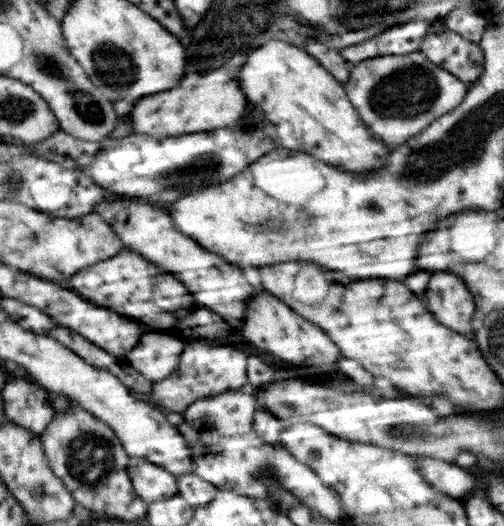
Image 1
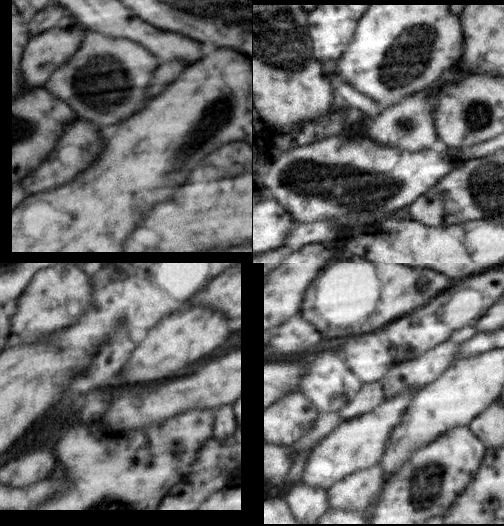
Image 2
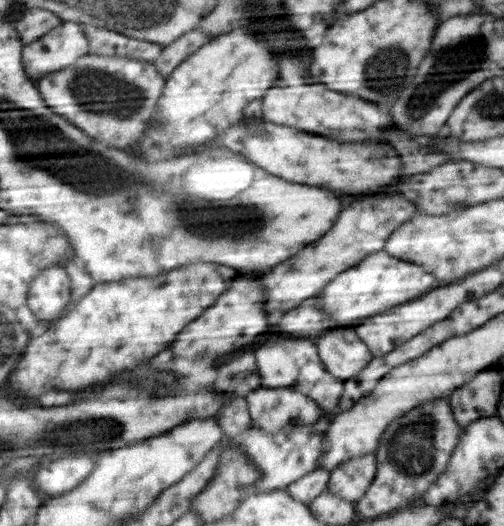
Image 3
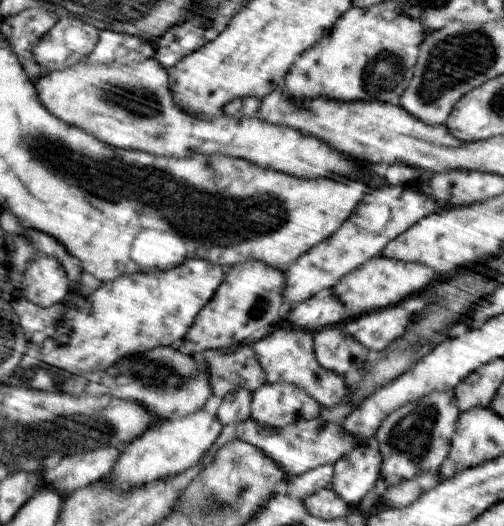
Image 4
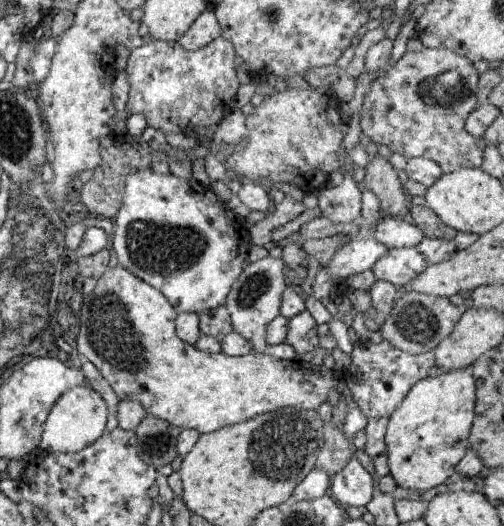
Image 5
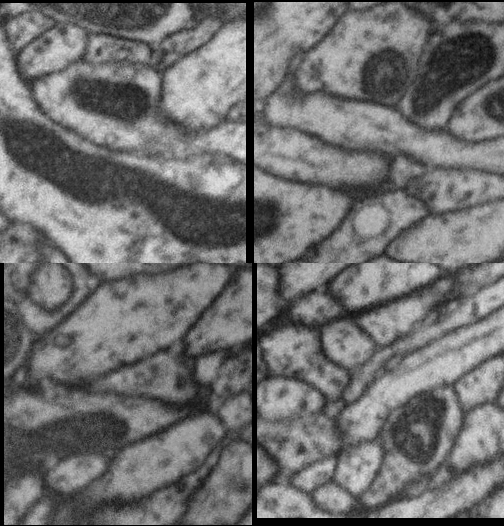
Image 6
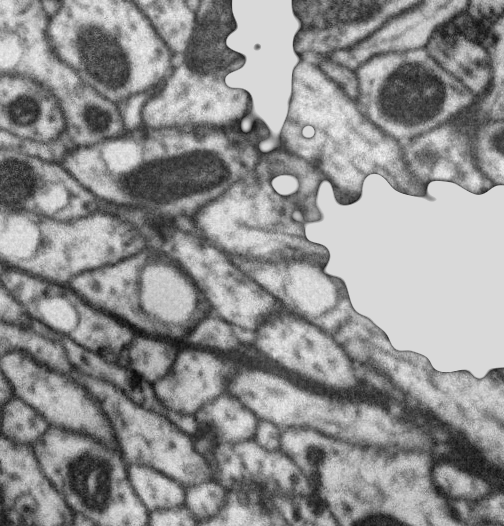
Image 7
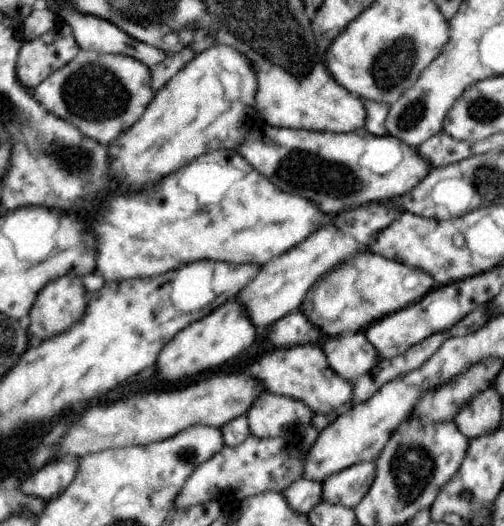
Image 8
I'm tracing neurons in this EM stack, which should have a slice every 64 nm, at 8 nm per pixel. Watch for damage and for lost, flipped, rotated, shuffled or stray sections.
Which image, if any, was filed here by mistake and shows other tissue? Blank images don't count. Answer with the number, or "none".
5

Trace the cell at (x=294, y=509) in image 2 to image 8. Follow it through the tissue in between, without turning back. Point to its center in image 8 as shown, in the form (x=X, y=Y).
(x=303, y=495)

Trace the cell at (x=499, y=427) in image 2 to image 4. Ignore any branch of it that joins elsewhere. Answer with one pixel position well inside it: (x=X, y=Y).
(x=479, y=389)

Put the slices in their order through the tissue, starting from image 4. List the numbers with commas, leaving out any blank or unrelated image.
4, 6, 3, 1, 8, 7, 2

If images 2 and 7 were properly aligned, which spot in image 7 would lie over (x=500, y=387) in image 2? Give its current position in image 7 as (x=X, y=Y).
(x=15, y=390)

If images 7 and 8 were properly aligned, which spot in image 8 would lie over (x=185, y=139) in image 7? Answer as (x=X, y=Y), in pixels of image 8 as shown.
(x=318, y=139)

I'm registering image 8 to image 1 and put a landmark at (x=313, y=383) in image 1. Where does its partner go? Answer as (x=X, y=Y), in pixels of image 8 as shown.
(x=190, y=383)

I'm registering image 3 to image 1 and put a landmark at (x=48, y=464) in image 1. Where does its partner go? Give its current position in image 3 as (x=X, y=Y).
(x=455, y=464)

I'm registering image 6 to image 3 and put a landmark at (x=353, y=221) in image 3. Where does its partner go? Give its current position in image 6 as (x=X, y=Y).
(x=354, y=223)

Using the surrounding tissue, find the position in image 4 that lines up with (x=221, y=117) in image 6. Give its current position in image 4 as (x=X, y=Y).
(x=227, y=115)

